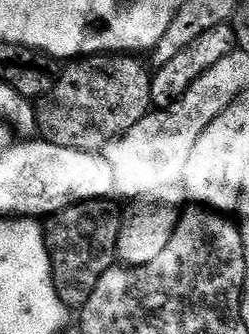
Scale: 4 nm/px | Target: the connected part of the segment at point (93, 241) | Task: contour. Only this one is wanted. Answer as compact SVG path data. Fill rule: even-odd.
M72 207L52 214L44 228L47 248L52 253L52 273L59 298L68 308L82 309L89 301L108 269L118 258L119 235L123 217L113 207L93 208L89 215L82 208Z

